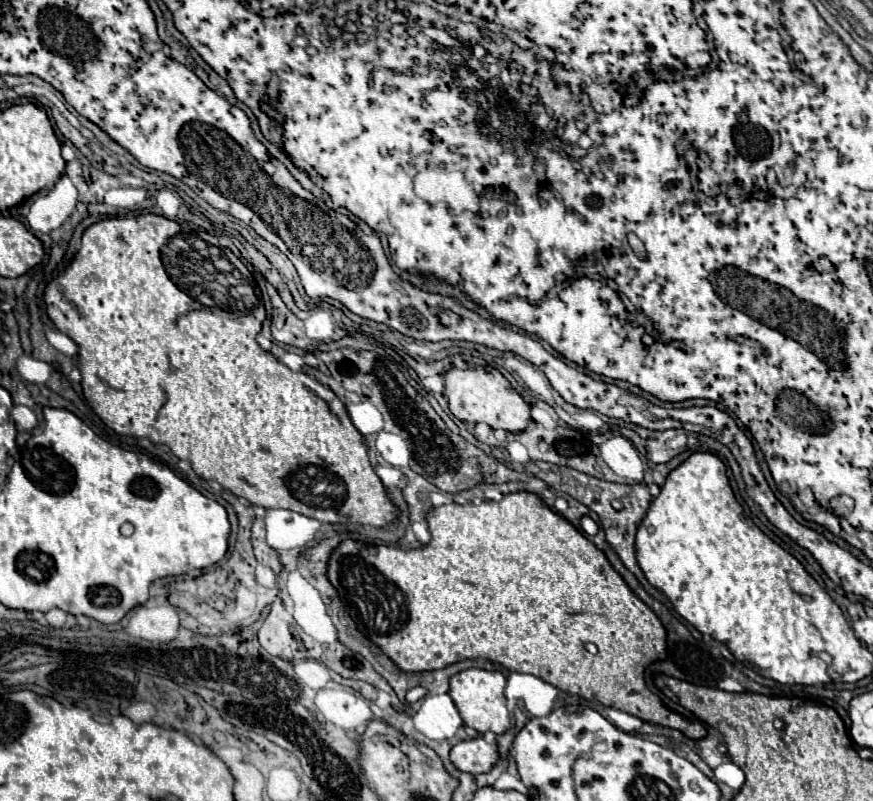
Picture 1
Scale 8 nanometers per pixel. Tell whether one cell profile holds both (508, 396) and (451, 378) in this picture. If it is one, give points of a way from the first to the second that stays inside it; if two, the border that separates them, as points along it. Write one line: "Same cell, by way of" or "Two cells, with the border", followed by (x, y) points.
Same cell, by way of (479, 392)

